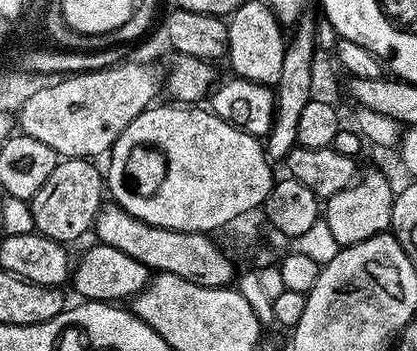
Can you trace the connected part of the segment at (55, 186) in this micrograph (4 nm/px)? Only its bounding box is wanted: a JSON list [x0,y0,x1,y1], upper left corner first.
[30,158,105,244]

